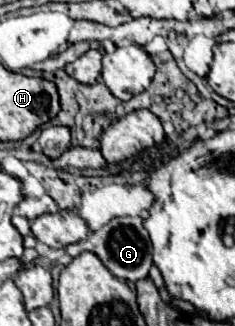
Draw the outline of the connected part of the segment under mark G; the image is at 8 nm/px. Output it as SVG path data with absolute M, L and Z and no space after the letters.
M142 212L140 216L124 216L124 218L114 218L110 220L106 226L102 226L100 230L92 232L86 240L82 242L76 242L76 244L70 244L64 248L64 252L68 256L78 256L82 252L94 252L102 264L120 280L130 280L130 282L136 282L140 278L146 278L148 276L148 270L152 266L152 244L150 244L150 238L148 238L148 232L146 228L142 226L142 220L146 218L148 214Z

